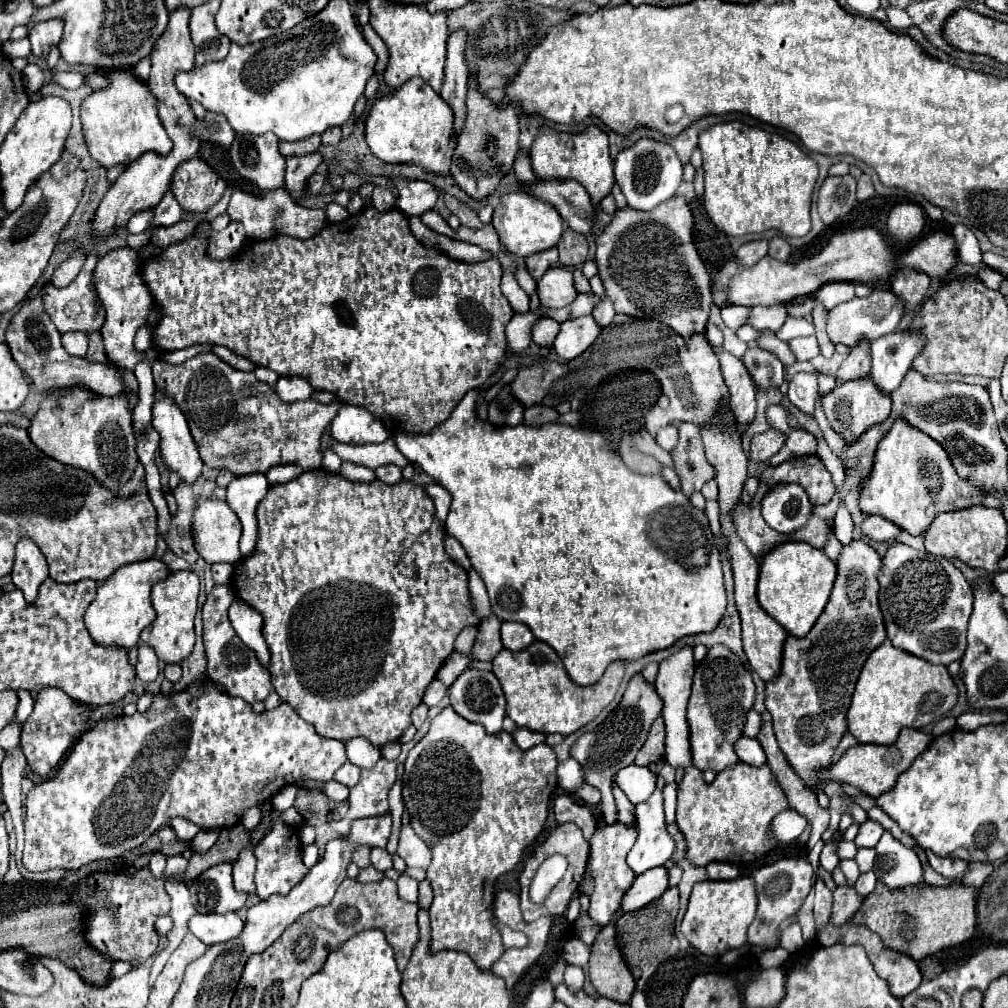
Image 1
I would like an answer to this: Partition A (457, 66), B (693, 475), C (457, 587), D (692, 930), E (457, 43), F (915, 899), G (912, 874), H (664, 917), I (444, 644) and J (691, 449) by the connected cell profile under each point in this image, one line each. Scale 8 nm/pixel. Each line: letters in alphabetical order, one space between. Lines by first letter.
A E
B J
C I
D
F
G
H

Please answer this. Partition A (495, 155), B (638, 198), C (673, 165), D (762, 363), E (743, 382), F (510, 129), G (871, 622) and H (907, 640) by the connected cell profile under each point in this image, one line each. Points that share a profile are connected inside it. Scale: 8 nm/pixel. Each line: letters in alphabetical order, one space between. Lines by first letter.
A F
B C
D
E
G
H

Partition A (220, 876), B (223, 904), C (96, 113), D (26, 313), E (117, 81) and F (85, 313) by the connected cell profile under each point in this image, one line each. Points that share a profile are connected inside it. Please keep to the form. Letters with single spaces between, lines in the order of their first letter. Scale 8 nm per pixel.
A B
C E
D
F

